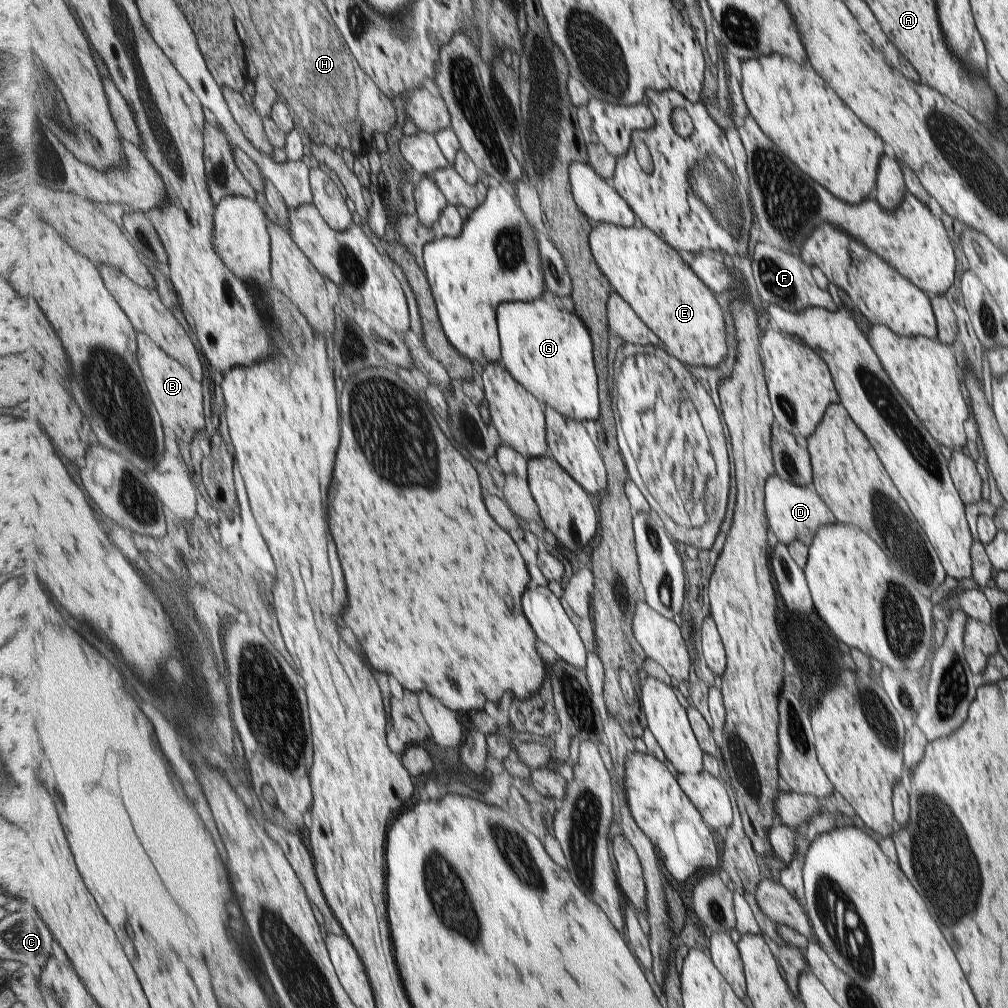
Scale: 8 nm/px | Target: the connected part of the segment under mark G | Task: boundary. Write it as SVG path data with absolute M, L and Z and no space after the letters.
M546 298L501 304L497 320L502 362L544 407L551 406L573 420L599 420L600 380L592 333L575 311L563 312L545 302Z

